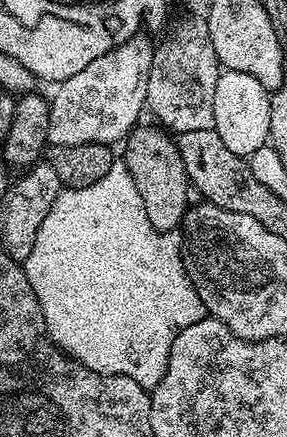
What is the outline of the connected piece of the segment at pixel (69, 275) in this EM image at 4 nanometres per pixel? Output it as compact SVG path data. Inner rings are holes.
M116 163L104 179L83 189L63 188L56 203L52 203L52 211L40 223L36 243L32 243L32 251L24 263L51 341L92 371L124 375L136 379L147 391L155 389L166 373L172 343L180 331L204 316L198 292L186 276L181 252L170 239L148 223L140 191L136 191L136 183L125 164ZM177 297L186 300L186 313L174 310L170 301Z

